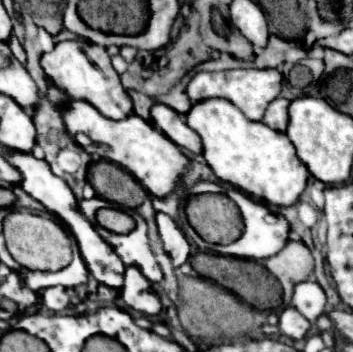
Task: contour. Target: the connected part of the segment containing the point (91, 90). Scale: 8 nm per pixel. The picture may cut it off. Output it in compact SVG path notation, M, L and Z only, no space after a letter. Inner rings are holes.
M74 40L58 42L52 52L42 54L40 66L42 66L44 74L48 76L48 80L52 84L56 84L60 90L64 90L70 100L86 100L100 114L104 114L106 118L112 118L112 120L126 118L132 112L132 100L130 100L128 92L122 88L120 76L112 68L110 58L104 48L98 48L96 44L90 46L88 42L74 42ZM86 52L90 52L91 59L88 58Z

